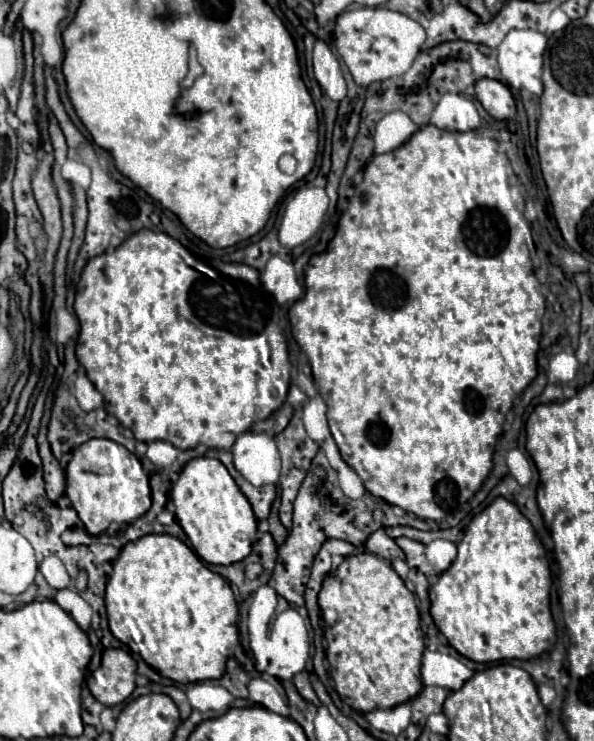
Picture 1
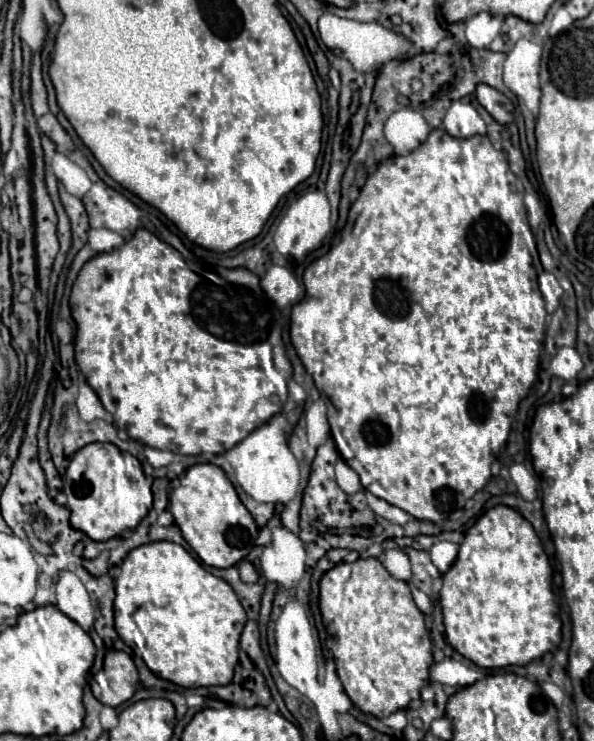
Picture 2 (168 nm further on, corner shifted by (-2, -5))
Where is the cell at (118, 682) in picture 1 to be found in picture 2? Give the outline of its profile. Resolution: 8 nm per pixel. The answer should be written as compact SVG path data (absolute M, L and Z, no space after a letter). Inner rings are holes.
M108 651L103 668L89 682L93 695L108 707L126 703L138 687L138 671L132 656Z

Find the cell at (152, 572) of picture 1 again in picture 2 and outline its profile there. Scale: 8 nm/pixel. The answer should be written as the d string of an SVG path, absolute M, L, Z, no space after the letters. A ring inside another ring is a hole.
M154 541L132 549L122 561L120 577L116 579L114 621L118 637L158 677L180 687L210 687L228 685L232 679L234 665L238 663L240 633L246 623L246 613L234 589L224 579L208 573L182 545L172 541Z

